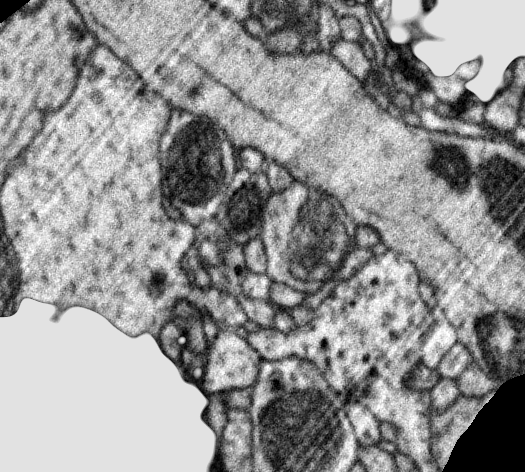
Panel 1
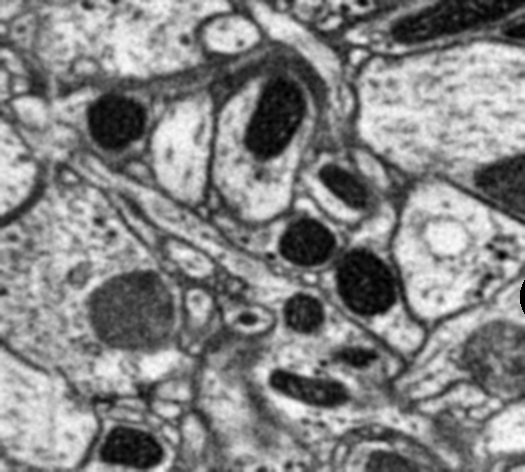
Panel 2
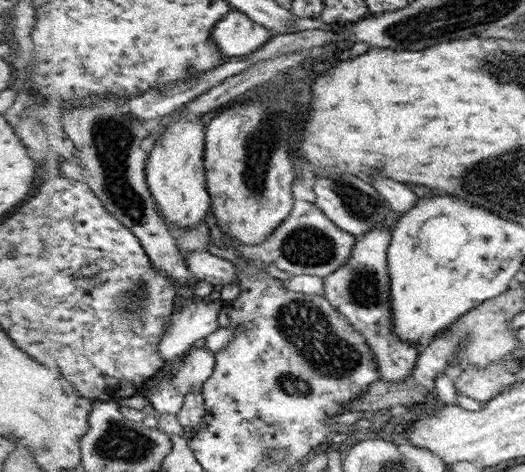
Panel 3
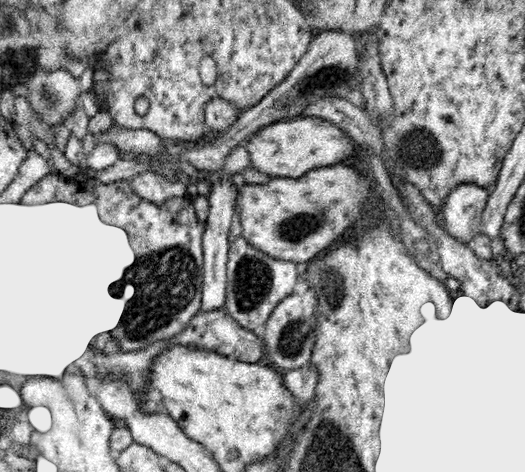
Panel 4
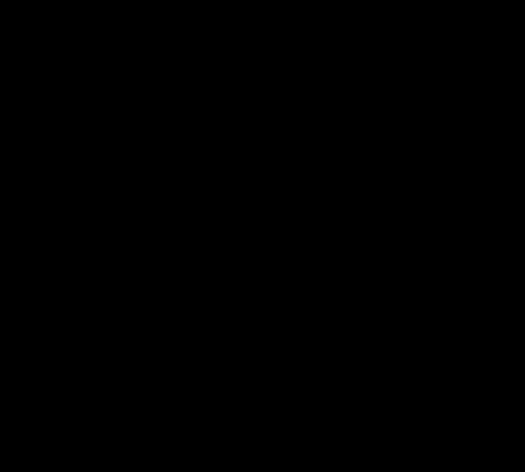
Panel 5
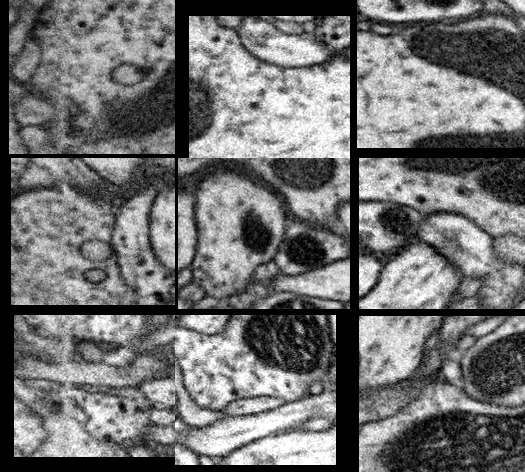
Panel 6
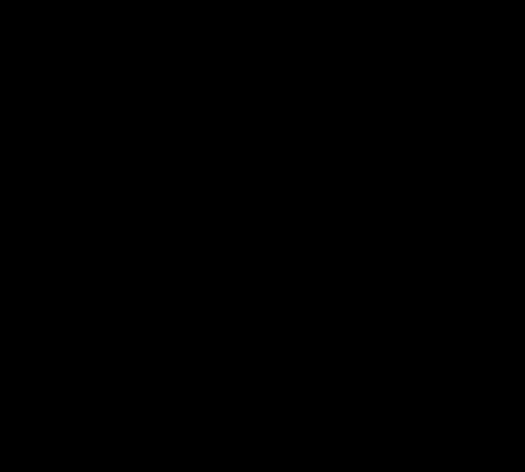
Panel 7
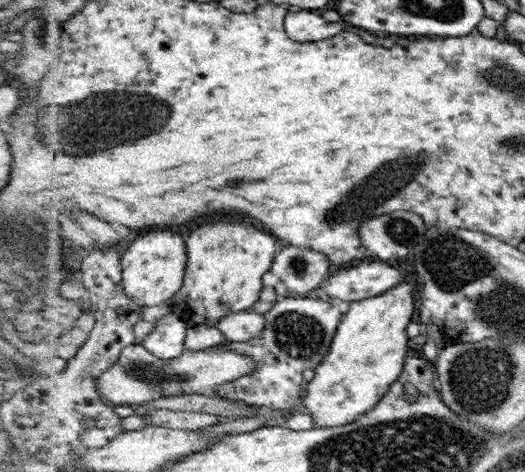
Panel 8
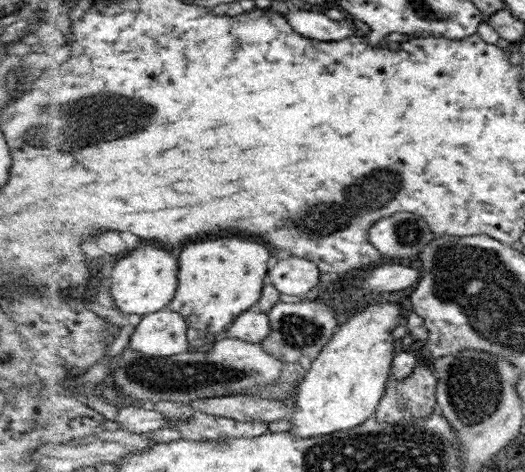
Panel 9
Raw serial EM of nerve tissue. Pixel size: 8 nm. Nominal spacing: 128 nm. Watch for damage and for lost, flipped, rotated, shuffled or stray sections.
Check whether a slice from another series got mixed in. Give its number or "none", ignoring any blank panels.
1

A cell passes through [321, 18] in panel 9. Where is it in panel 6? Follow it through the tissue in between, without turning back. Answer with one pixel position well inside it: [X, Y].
[264, 39]

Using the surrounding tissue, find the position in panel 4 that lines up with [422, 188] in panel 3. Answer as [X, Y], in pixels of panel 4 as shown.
[320, 392]

